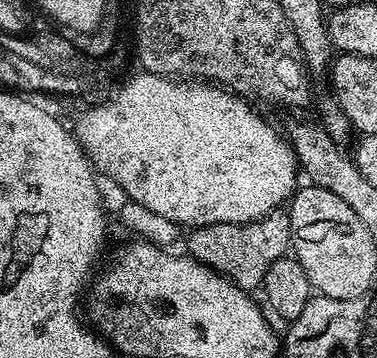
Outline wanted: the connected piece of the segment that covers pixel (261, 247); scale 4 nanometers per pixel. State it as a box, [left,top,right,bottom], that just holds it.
[187,210,292,290]

